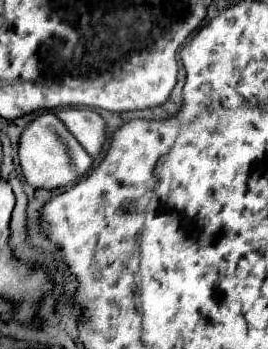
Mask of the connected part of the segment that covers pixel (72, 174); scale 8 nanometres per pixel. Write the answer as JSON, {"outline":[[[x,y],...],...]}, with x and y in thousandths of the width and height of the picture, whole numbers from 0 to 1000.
{"outline":[[[164,324],[134,335],[75,393],[75,473],[104,530],[134,542],[216,542],[321,501],[343,484],[343,450],[284,410],[276,387],[246,375],[201,324]]]}

